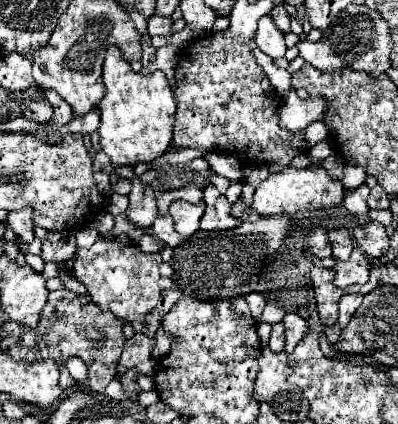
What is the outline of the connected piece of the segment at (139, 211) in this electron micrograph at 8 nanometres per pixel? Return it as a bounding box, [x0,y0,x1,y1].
[126,179,156,229]

